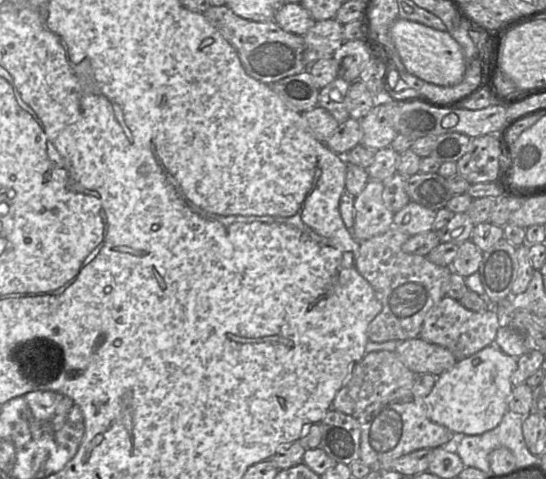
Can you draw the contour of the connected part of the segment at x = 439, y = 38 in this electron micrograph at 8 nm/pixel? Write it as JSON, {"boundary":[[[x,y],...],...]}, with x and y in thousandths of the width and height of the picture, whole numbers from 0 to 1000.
{"boundary":[[[729,38],[718,52],[718,90],[751,154],[791,175],[830,180],[852,157],[853,134],[841,90],[819,67],[786,54]]]}

